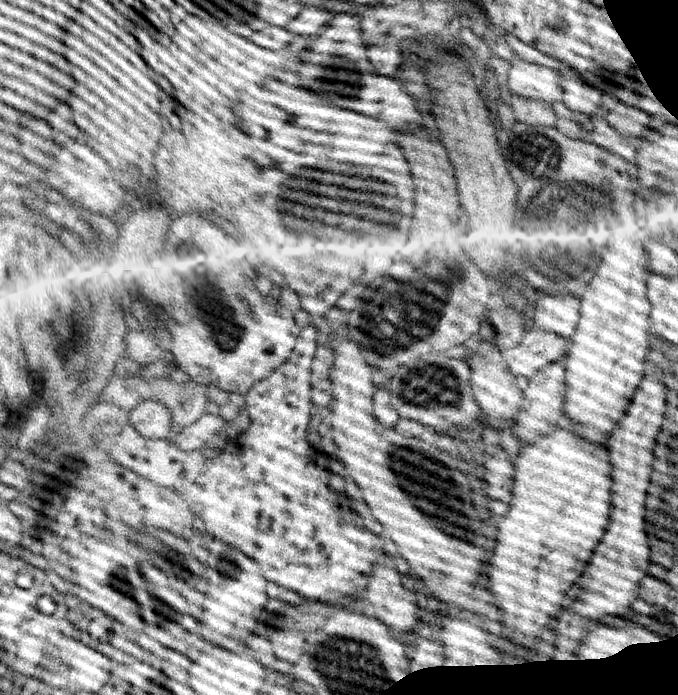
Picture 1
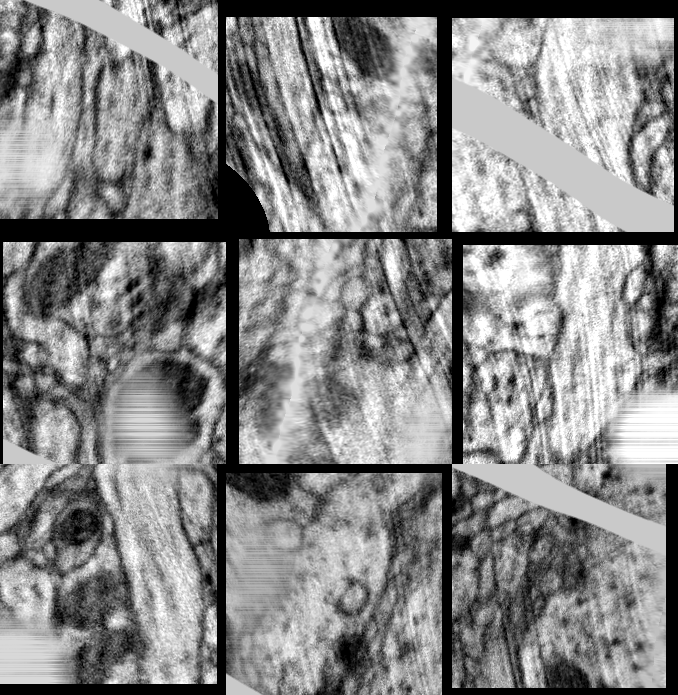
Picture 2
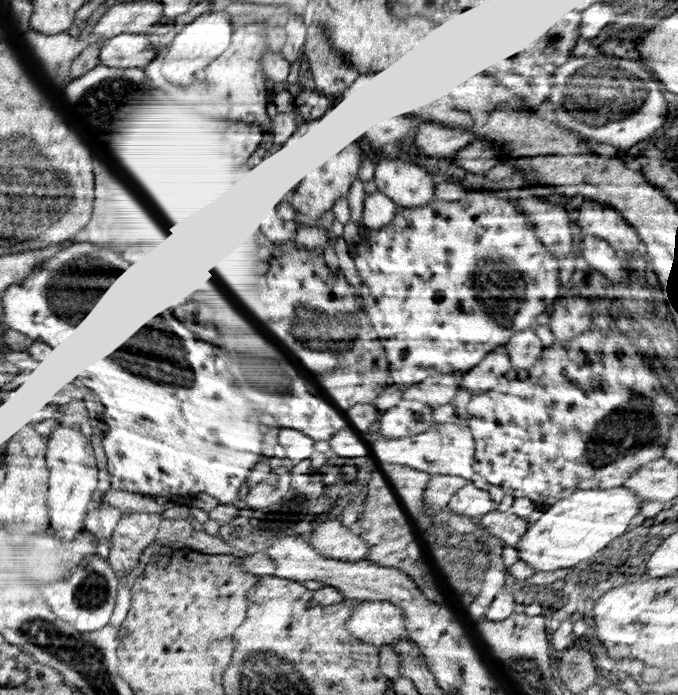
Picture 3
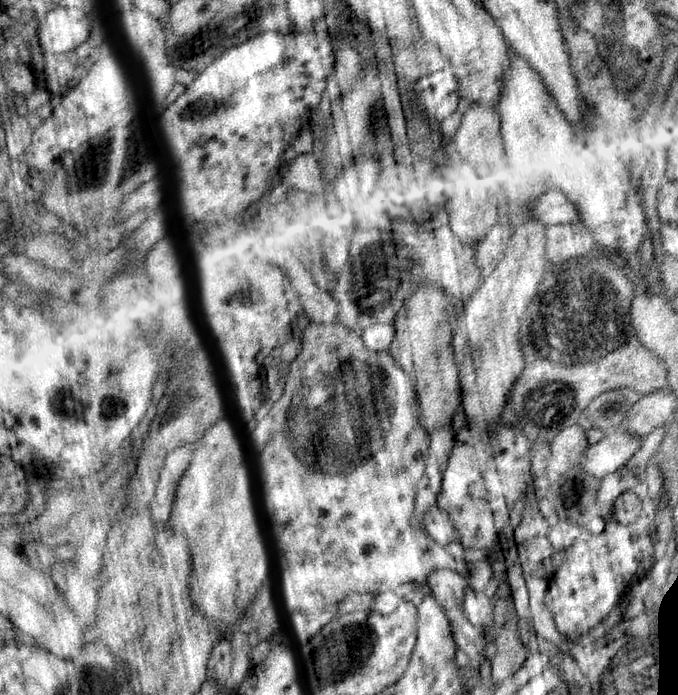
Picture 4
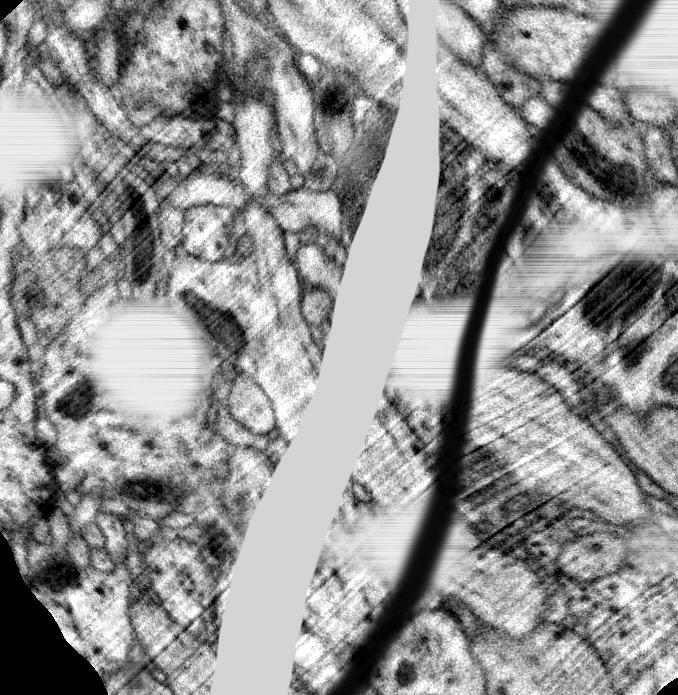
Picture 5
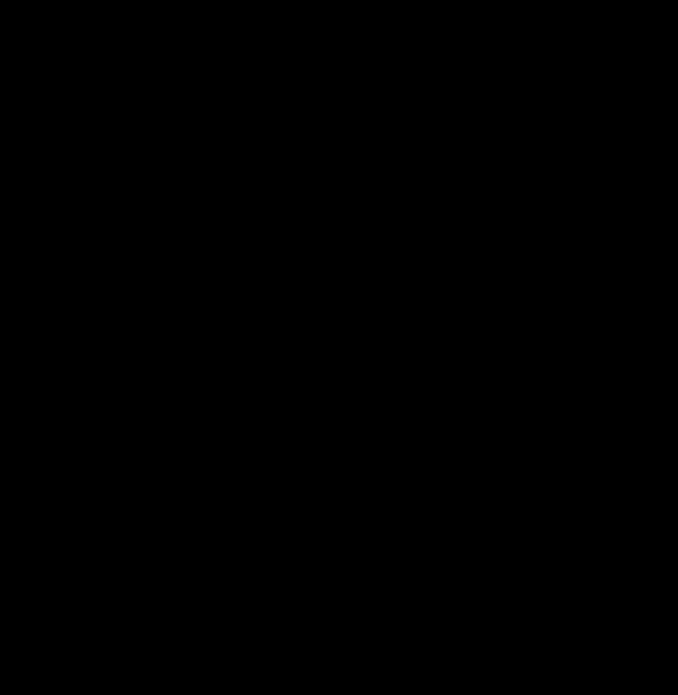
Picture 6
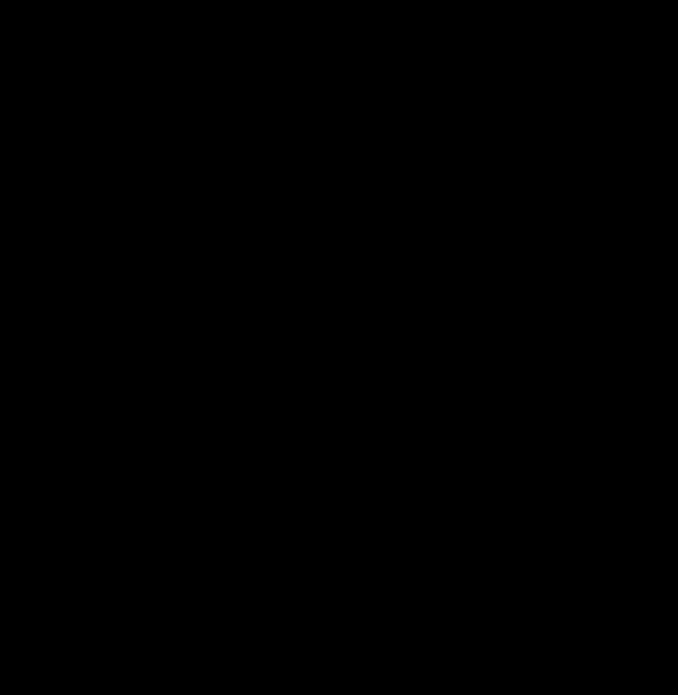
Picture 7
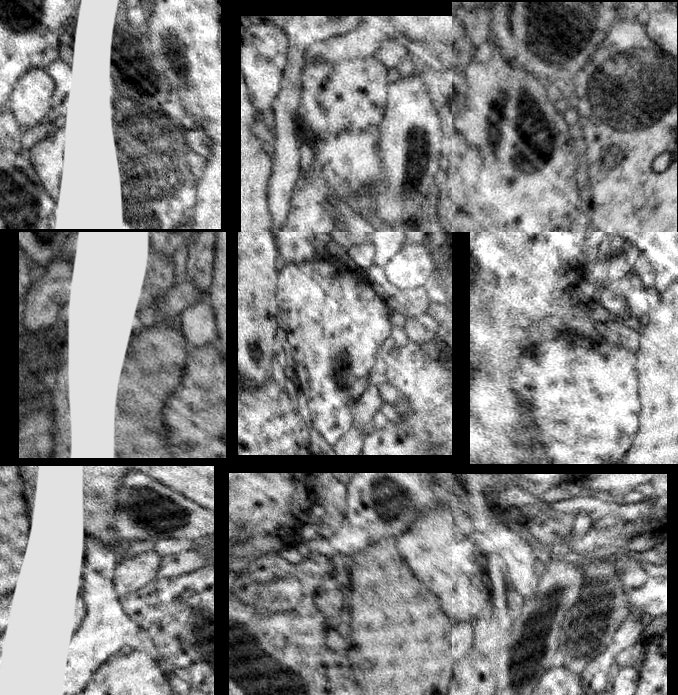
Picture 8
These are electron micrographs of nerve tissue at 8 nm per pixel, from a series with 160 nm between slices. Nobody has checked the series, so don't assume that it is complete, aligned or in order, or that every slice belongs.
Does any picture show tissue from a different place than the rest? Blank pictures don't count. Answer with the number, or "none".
3

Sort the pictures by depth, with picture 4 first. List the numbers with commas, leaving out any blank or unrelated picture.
4, 1, 8, 5, 2

